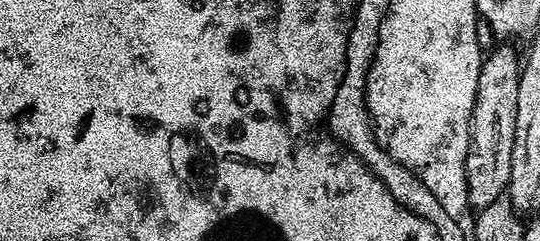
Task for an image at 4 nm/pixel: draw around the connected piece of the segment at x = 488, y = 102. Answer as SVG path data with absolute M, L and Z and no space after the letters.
M498 45L482 61L476 89L474 112L470 118L470 148L466 158L466 184L471 208L481 209L506 195L508 173L512 173L512 137L516 137L516 89L523 64L513 46Z

